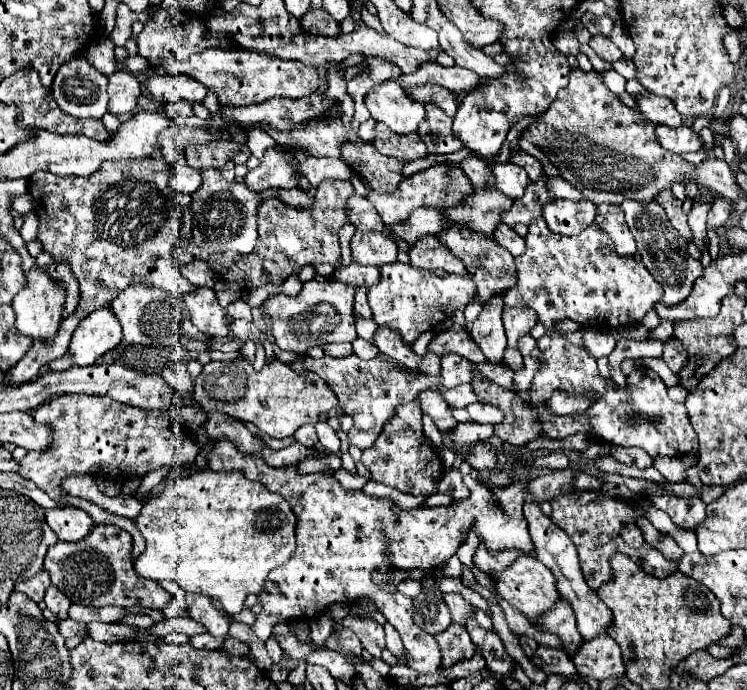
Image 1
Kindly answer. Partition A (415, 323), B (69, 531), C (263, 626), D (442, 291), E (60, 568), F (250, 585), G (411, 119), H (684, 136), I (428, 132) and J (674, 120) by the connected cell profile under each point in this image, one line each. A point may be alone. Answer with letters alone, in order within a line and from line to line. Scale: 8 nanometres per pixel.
A D
B
C
E
F
G
H
I
J

